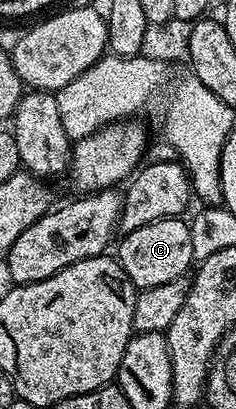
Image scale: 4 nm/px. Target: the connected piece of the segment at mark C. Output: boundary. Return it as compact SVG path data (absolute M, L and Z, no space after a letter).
M177 217L148 223L136 231L125 234L121 240L117 242L119 245L116 260L122 264L128 279L138 291L185 278L195 264L189 224Z

